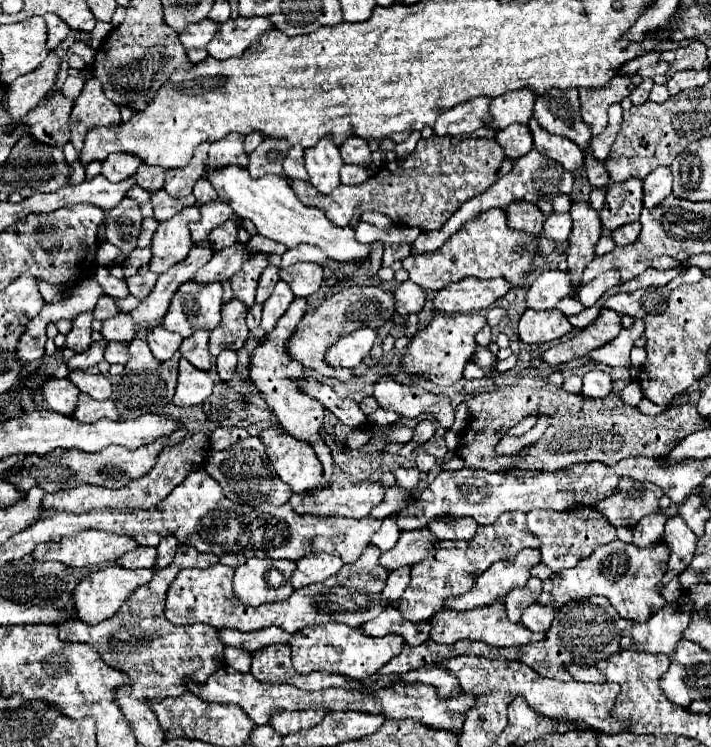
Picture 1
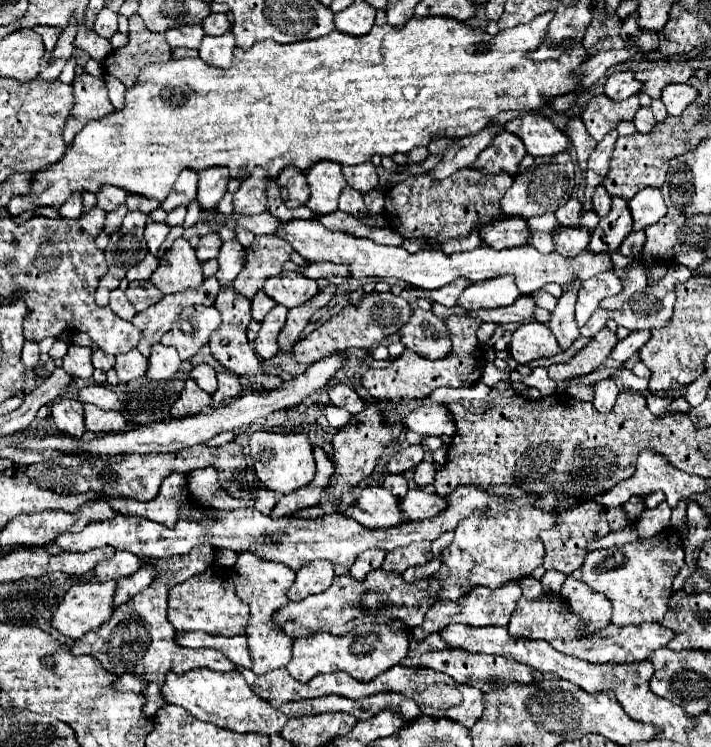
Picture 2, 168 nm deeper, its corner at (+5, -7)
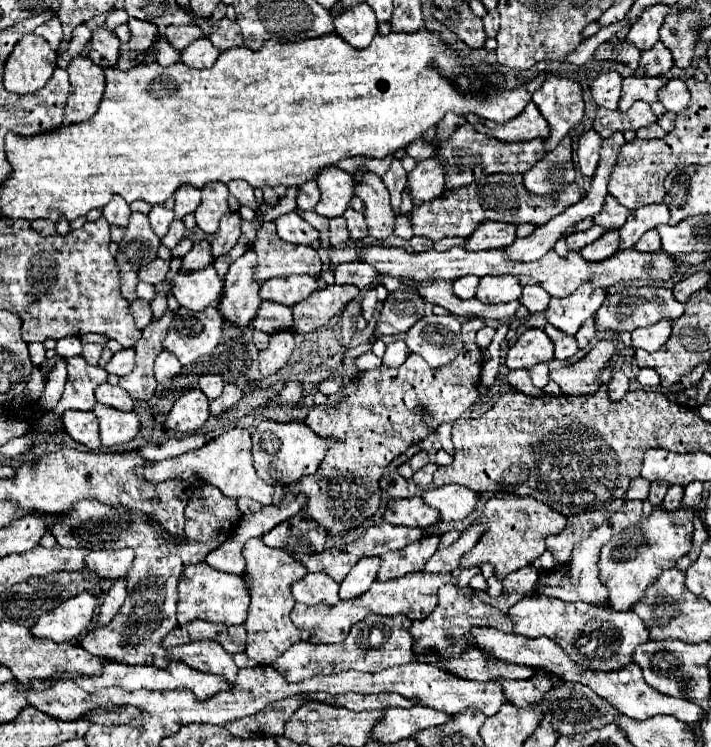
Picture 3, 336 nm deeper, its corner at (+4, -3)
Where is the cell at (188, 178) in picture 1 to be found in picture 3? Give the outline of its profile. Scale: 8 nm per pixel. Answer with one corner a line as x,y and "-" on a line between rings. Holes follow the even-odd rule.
182,187
174,193
174,199
176,199
176,205
174,205
174,217
178,221
184,219
184,215
188,213
194,213
196,207
200,205
200,191
194,189
194,187

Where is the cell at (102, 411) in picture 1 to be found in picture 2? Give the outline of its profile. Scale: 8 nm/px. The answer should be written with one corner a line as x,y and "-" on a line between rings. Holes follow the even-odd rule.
85,405
85,427
91,433
123,431
127,421
119,411
101,411
95,405

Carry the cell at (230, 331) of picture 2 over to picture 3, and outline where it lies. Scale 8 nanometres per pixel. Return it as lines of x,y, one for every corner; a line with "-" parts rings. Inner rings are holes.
250,249
230,265
230,271
224,277
224,297
218,311
238,327
246,327
262,303
258,295
260,281
254,281
254,265
256,257

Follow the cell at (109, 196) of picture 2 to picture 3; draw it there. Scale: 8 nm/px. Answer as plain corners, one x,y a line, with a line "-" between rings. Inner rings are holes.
114,197
106,209
102,209
102,217
110,223
110,225
118,225
118,227
126,227
128,225
128,217
130,217
130,207
126,201
122,201
122,197

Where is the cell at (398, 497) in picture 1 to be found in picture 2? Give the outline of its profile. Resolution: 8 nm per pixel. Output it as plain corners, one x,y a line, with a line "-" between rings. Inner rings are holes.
415,487
415,489
409,489
403,499
399,499
399,505
405,517
417,521
417,519
429,519
441,513
445,509
445,499
439,497
437,493
427,493

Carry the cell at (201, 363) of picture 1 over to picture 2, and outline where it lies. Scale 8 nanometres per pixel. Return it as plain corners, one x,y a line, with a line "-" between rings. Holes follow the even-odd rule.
199,363
199,365
195,365
195,367
191,369
189,377
191,377
203,391
207,391
209,395
213,395
213,391
217,389
215,369
213,369
211,365
207,365
207,363

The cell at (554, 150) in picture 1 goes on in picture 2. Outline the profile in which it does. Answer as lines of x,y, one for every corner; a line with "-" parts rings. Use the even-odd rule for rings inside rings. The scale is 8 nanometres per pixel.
537,113
521,115
505,123
505,129
521,137
527,153
533,157
551,157
569,149
569,139
547,117

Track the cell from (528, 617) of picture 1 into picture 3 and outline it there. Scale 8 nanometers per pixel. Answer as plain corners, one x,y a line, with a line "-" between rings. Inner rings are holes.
524,597
508,611
514,633
530,639
546,635
558,643
564,653
578,665
594,671
612,671
622,669
632,661
632,653
638,645
648,641
646,625
636,613
616,613
610,607
594,607
588,603
564,603
560,599
548,597

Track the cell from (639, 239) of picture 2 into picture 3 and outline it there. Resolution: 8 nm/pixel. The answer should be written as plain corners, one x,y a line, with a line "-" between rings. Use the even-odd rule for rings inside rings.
650,229
644,233
644,237
634,245
634,249
638,251
648,251
648,253
656,253
660,251
660,235
656,229

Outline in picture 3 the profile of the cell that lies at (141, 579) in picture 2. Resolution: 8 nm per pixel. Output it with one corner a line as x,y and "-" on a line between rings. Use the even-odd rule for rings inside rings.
120,577
120,579
114,583
114,587
110,589
110,593
104,597
102,605
100,605
98,625
108,625
108,623
114,619
114,615
118,613
118,609
122,607
124,599
126,599
126,579

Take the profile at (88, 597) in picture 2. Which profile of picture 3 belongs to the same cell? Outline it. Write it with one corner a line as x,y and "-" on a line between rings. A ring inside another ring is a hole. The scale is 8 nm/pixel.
80,593
72,599
62,601
62,605
58,605
56,609
42,613
30,627
30,633
34,637
46,637
56,643
72,641
86,631
96,605
98,597
94,597
92,593

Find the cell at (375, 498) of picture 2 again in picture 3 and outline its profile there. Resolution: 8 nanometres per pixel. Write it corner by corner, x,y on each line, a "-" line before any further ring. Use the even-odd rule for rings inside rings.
410,497
410,499
392,499
384,513
384,521
390,521
394,525
426,529
442,521
442,517
438,517
438,511
430,509
430,505
422,501
422,497

